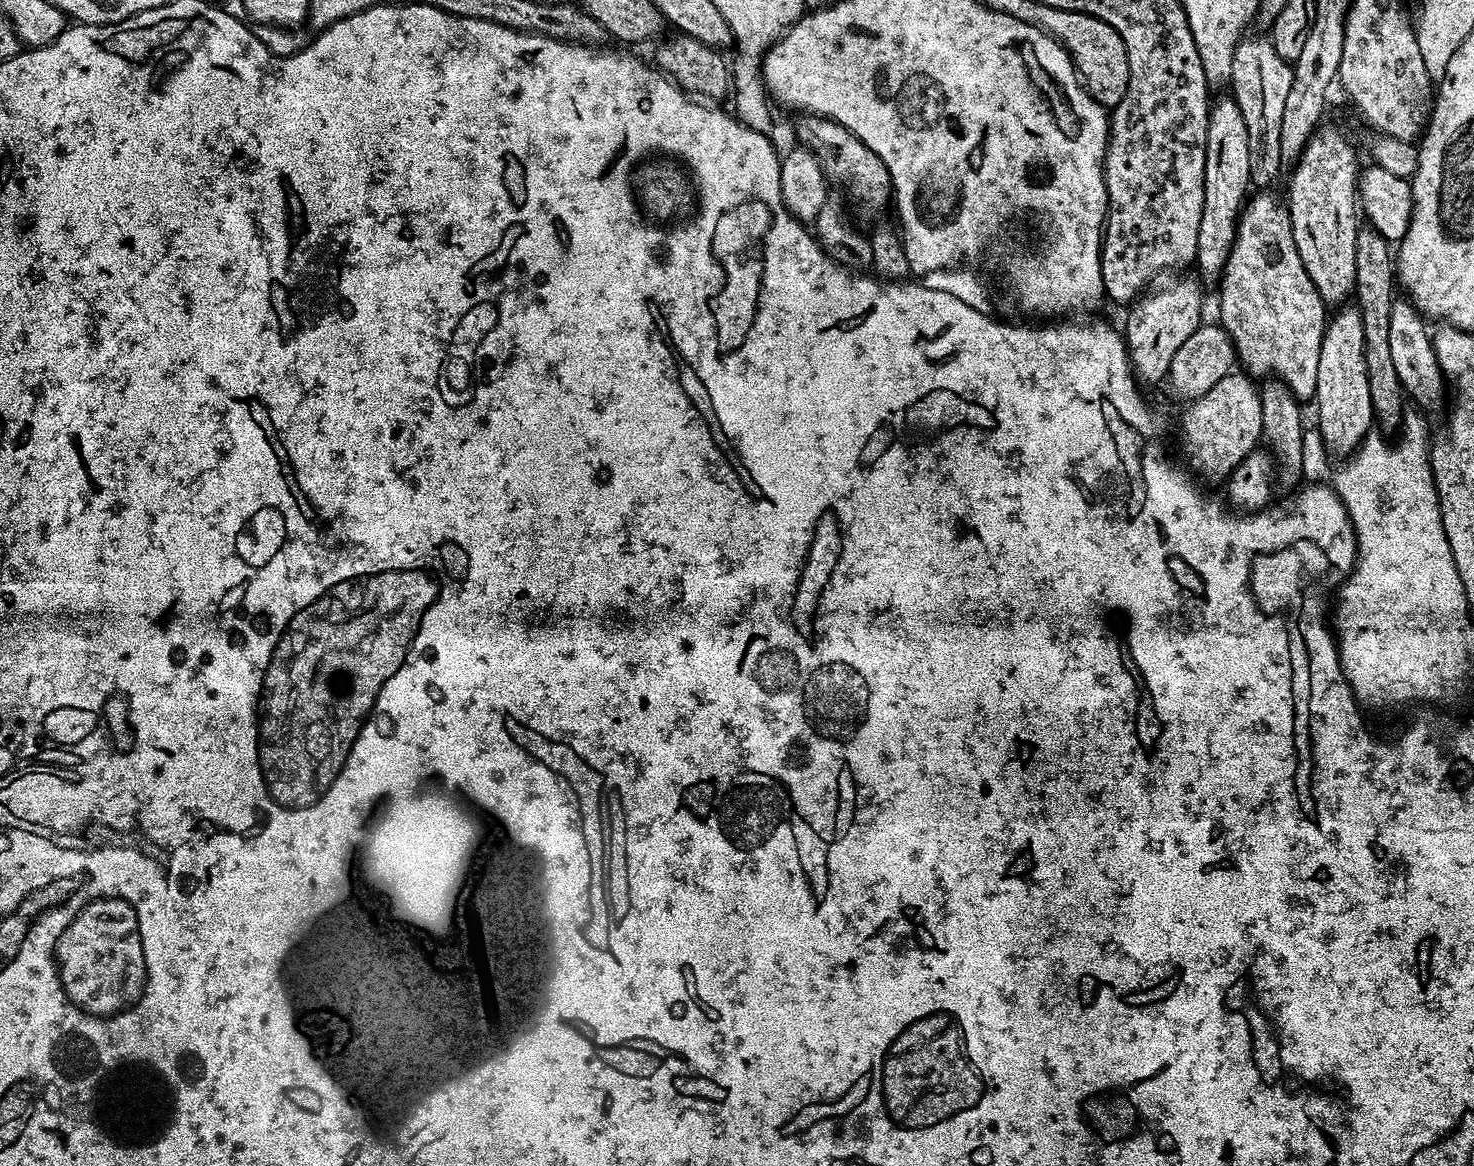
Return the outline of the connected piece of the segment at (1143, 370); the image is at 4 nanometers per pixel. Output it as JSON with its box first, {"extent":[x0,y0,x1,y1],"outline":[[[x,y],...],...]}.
{"extent":[1122,275,1204,385],"outline":[[[1195,275],[1192,276],[1180,276],[1173,284],[1157,283],[1149,287],[1127,309],[1128,321],[1122,327],[1122,335],[1124,343],[1128,345],[1132,371],[1141,385],[1156,384],[1159,380],[1161,383],[1167,377],[1170,362],[1174,362],[1174,354],[1182,342],[1186,342],[1186,338],[1190,338],[1190,334],[1200,328],[1204,292],[1200,289],[1201,281]]]}

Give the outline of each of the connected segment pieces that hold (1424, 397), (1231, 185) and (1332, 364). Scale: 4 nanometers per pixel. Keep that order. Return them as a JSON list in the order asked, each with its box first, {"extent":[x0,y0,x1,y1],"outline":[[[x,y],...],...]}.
[{"extent":[1390,299,1446,409],"outline":[[[1393,299],[1390,306],[1390,355],[1394,370],[1398,370],[1400,387],[1411,399],[1413,396],[1421,404],[1421,409],[1438,407],[1444,396],[1444,388],[1446,392],[1444,372],[1438,366],[1438,358],[1432,349],[1432,337],[1429,329],[1424,329],[1424,324],[1425,317],[1421,316],[1411,300]]]},{"extent":[1194,99,1252,281],"outline":[[[1235,99],[1220,100],[1208,109],[1206,130],[1206,166],[1202,174],[1202,223],[1198,225],[1198,250],[1194,261],[1200,267],[1201,281],[1219,281],[1236,237],[1240,214],[1249,199],[1252,175],[1250,174],[1250,134],[1242,110]]]},{"extent":[1314,306,1374,457],"outline":[[[1344,306],[1324,325],[1322,354],[1318,354],[1318,386],[1314,397],[1316,420],[1324,447],[1333,457],[1347,457],[1359,448],[1374,428],[1370,402],[1370,378],[1366,374],[1366,341],[1362,335],[1359,307]]]}]

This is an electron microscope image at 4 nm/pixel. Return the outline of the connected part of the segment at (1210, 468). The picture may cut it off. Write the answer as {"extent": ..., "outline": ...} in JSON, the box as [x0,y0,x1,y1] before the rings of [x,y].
{"extent":[1180,370,1262,481],"outline":[[[1233,370],[1228,373],[1226,378],[1222,378],[1222,382],[1218,382],[1213,388],[1206,390],[1206,394],[1191,401],[1185,408],[1188,409],[1185,410],[1184,417],[1180,420],[1180,444],[1184,447],[1185,458],[1183,457],[1183,459],[1186,461],[1187,467],[1197,477],[1205,476],[1208,480],[1227,481],[1228,475],[1235,470],[1238,462],[1242,462],[1242,458],[1249,456],[1261,443],[1262,402],[1259,387],[1254,383],[1253,377],[1243,371]]]}

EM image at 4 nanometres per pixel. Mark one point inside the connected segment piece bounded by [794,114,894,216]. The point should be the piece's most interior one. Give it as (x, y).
(846, 160)

